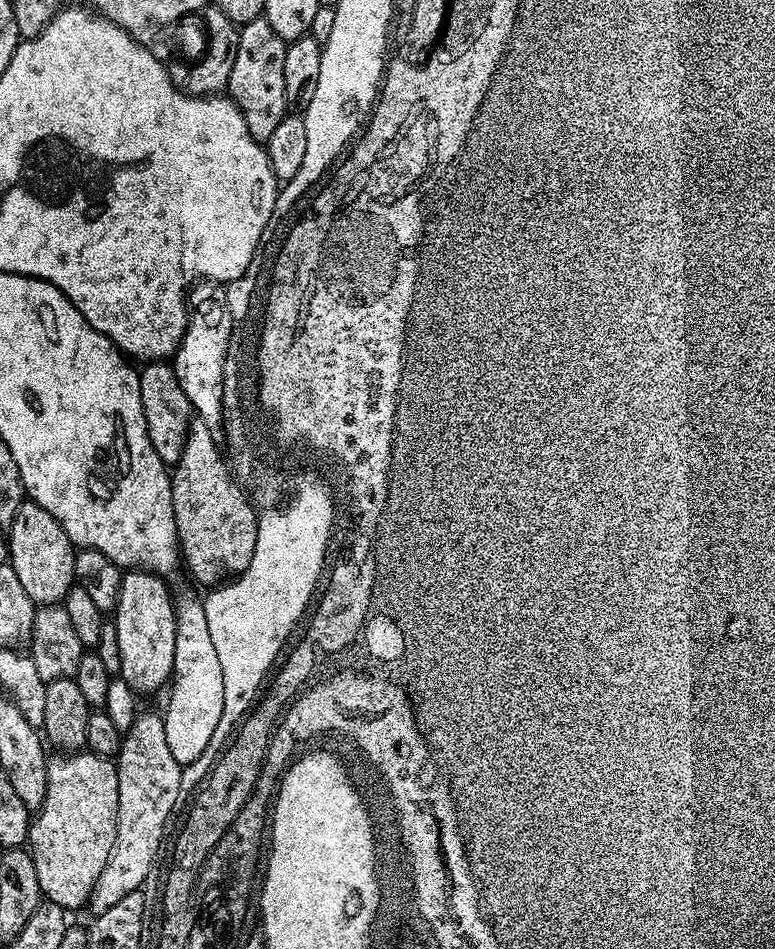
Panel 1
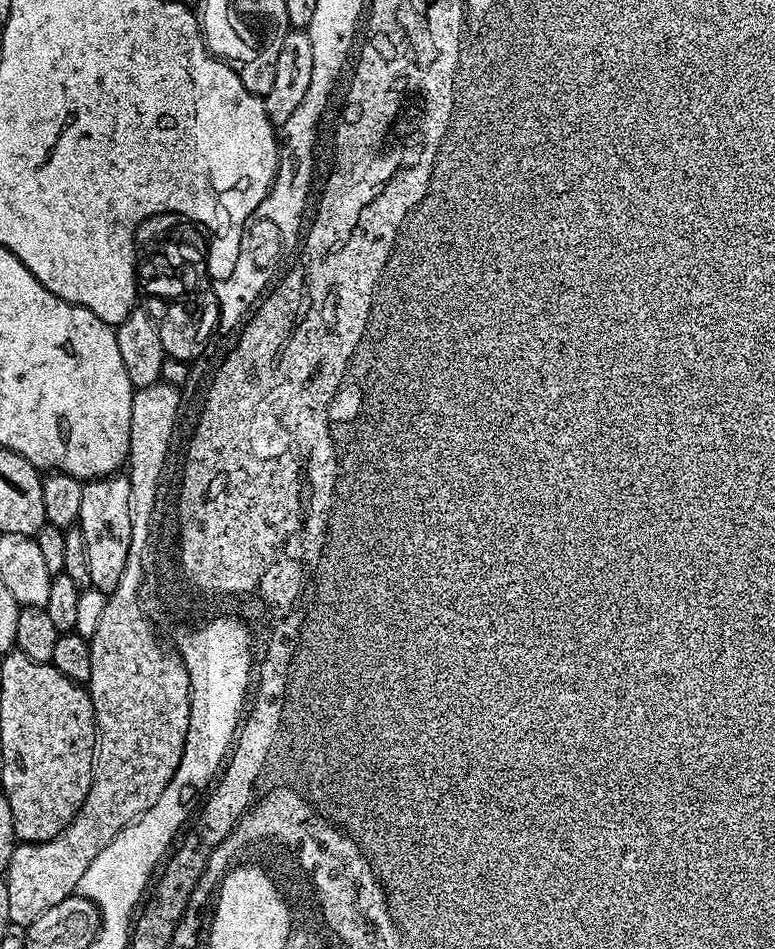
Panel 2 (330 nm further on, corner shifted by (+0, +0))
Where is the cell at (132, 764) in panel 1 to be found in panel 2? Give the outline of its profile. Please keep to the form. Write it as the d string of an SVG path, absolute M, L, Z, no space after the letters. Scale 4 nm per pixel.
M86 794L86 802L78 810L78 814L54 838L37 844L17 843L14 854L10 858L10 866L6 873L6 889L10 900L9 918L11 922L25 926L33 924L38 914L46 914L50 906L58 906L67 896L73 895L84 875L89 875L90 869L96 863L98 850L102 850L112 839L122 831L127 824L138 818L140 809L149 808L156 800L156 795L141 796L92 796Z

